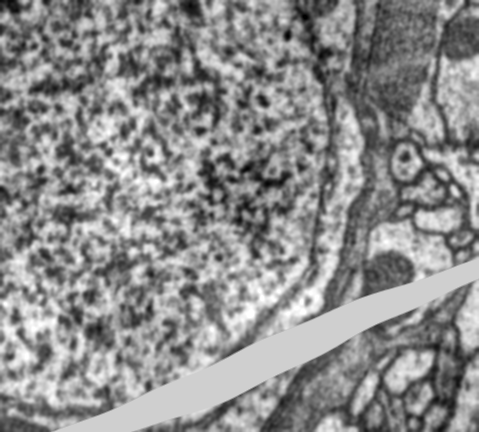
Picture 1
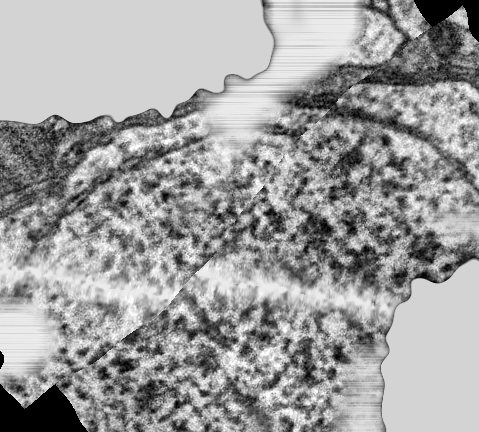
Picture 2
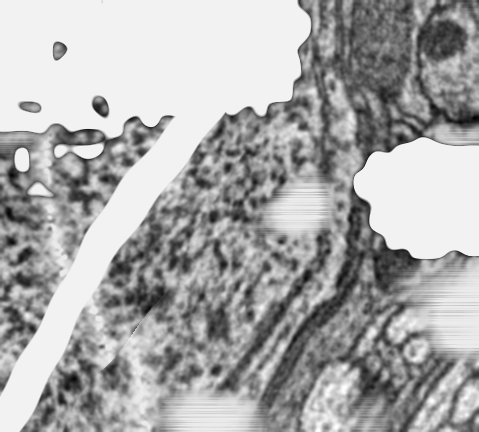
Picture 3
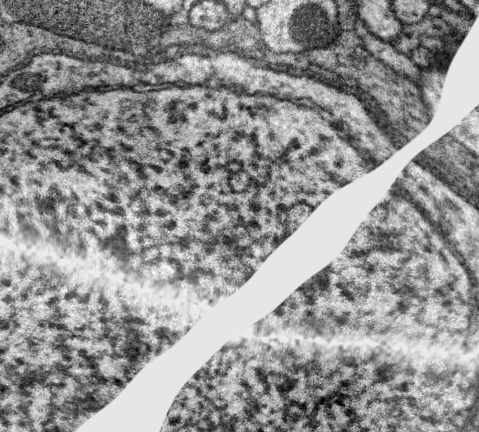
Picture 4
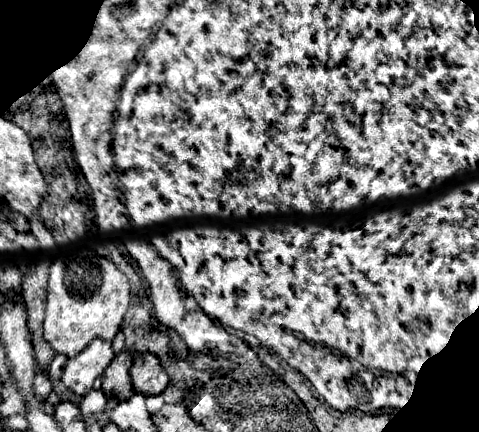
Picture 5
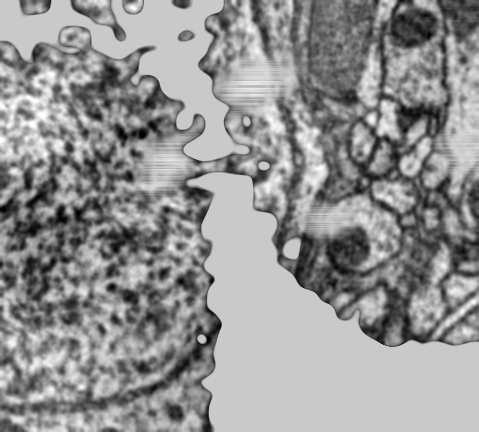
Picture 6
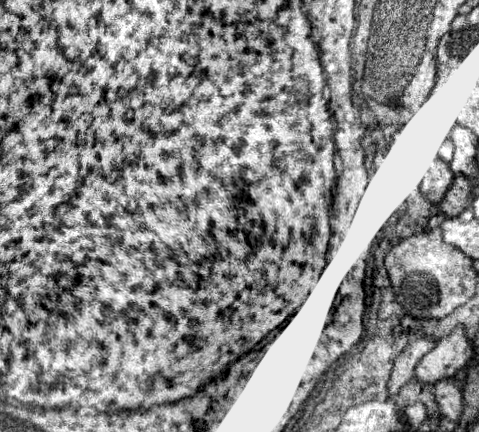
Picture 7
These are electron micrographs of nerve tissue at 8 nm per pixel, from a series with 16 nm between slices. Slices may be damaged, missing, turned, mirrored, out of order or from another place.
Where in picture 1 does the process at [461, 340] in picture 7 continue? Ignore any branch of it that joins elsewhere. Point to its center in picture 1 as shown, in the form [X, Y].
[413, 365]

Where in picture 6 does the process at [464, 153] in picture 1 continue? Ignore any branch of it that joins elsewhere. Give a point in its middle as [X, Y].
[390, 127]

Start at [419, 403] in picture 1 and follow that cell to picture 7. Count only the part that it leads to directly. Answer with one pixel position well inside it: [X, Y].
[449, 395]

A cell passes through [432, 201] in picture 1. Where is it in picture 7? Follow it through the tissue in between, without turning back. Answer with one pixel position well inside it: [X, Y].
[462, 195]

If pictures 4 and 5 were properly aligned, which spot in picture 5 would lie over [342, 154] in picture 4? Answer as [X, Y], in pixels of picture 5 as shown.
[142, 209]

